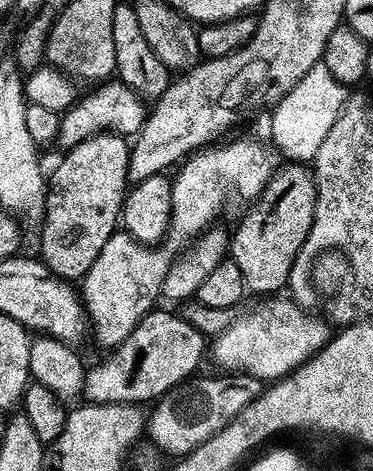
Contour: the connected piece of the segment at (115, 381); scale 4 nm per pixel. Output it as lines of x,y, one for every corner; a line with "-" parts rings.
152,310
116,348
106,353
100,364
86,369
82,395
93,404
146,405
196,375
199,363
205,360
205,337
182,315

